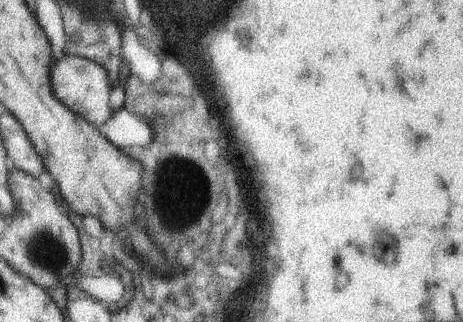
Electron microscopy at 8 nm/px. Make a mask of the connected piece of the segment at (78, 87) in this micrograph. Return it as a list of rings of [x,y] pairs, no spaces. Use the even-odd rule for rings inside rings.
[[[65,55],[60,61],[56,60],[56,69],[52,65],[54,95],[84,119],[86,119],[86,107],[88,107],[88,121],[94,125],[102,125],[116,112],[110,107],[110,93],[113,86],[104,67],[96,65],[94,61],[85,57]]]

